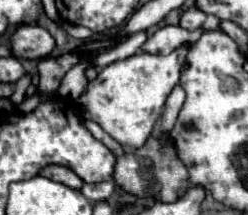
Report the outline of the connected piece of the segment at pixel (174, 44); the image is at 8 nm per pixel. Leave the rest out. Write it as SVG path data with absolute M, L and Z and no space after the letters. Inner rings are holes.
M216 17L207 18L205 26L195 31L189 31L189 29L183 29L183 27L173 27L173 25L167 25L167 27L161 27L159 31L155 31L147 41L145 45L141 47L143 51L147 53L157 53L157 55L169 55L171 51L179 49L181 45L183 47L189 47L193 45L201 34L205 30L216 29L219 24L219 19Z

